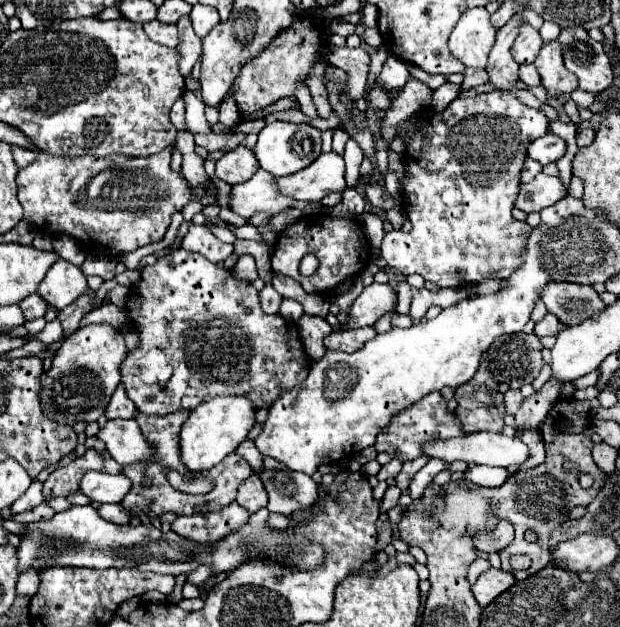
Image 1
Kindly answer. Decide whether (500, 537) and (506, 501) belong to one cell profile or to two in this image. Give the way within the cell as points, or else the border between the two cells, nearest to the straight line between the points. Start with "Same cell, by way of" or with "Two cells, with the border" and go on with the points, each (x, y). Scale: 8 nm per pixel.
Two cells, with the border (497, 523), (499, 520), (506, 520), (508, 523), (511, 523), (515, 531), (513, 543), (499, 554)

